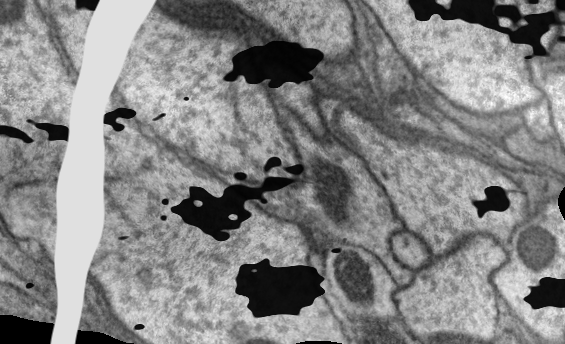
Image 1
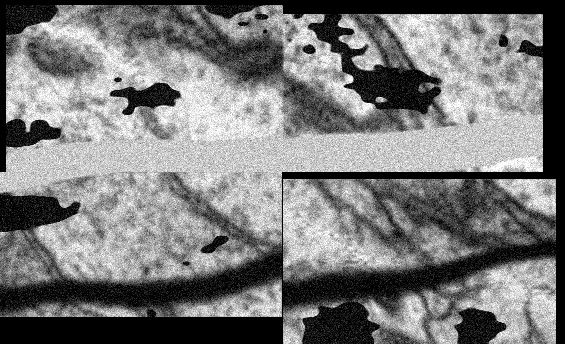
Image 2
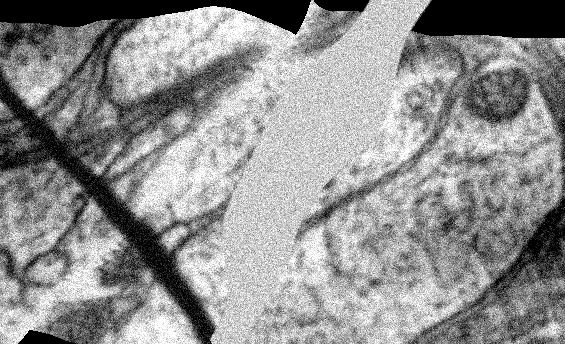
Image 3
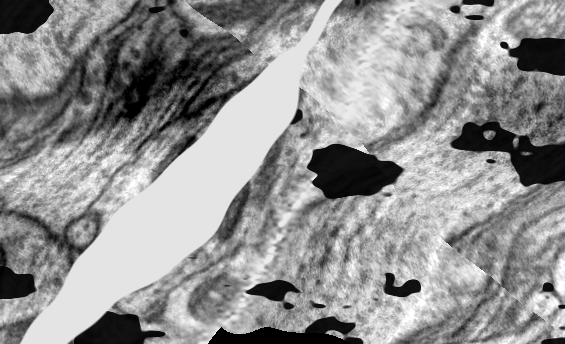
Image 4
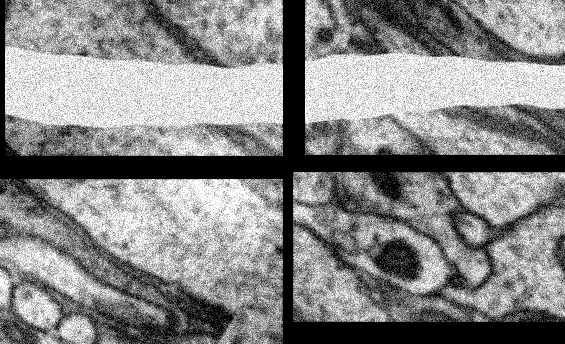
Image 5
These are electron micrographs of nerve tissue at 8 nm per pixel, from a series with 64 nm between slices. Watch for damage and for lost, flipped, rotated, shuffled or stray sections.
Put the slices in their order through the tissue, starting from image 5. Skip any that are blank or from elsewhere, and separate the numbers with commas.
5, 4, 3, 2, 1

